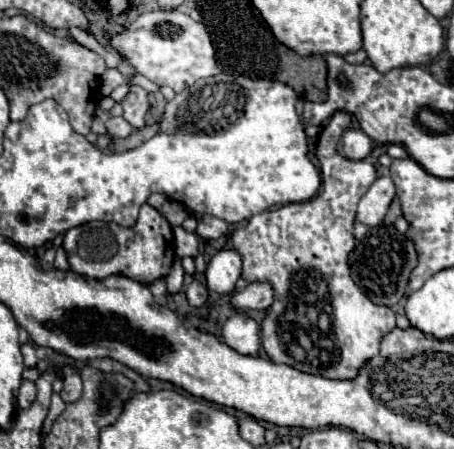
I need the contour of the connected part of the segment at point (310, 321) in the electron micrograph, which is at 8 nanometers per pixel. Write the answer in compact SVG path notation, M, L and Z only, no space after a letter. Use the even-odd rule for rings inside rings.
M337 111L323 127L317 141L317 159L321 163L323 185L317 197L305 203L289 203L279 209L271 209L253 215L243 229L233 233L235 251L243 257L243 279L245 281L267 281L275 289L275 301L267 309L261 323L261 341L265 353L275 363L285 363L303 373L319 375L325 379L353 379L359 369L379 353L381 337L395 329L395 313L389 307L375 305L361 293L349 275L347 255L355 247L353 225L359 199L367 193L369 185L377 179L375 167L367 161L351 161L337 153L337 143L345 129L353 123L351 115Z

